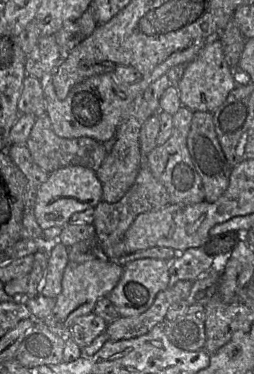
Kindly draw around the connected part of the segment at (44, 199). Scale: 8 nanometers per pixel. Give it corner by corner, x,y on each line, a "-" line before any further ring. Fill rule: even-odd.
75,165
58,169
49,174
46,182
38,189
34,214
37,223
43,230
53,227
65,227
70,223
73,214
97,208
106,202
103,184
96,170

